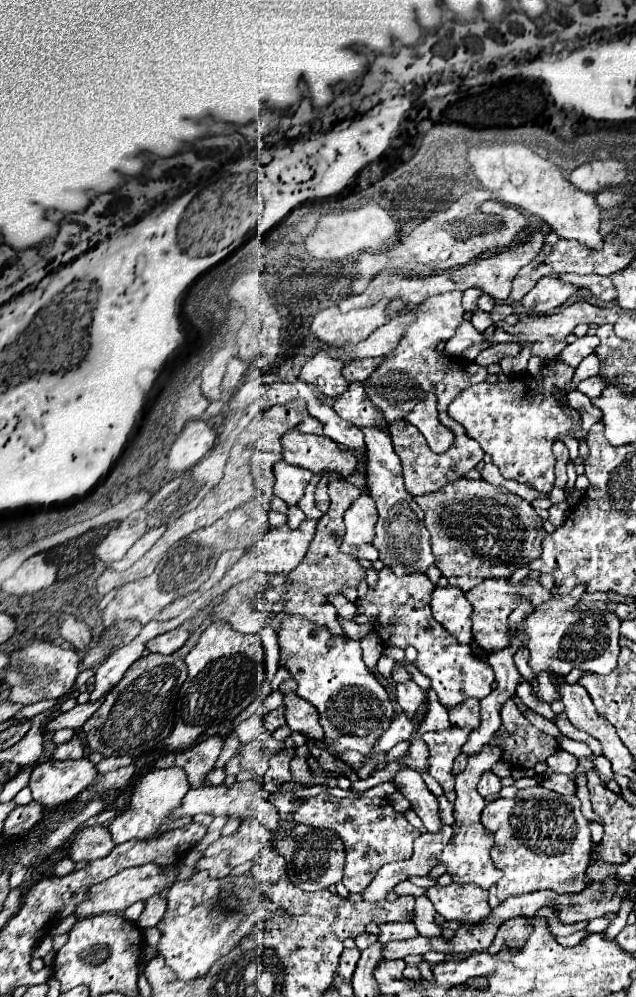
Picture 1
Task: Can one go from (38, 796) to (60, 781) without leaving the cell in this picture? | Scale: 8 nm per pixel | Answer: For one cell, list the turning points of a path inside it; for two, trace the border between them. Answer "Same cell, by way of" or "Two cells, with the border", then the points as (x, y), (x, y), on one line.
Same cell, by way of (47, 786)

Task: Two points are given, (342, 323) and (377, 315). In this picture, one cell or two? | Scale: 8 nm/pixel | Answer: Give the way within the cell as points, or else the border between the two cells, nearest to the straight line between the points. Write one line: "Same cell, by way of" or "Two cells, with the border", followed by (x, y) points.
Same cell, by way of (360, 323)

